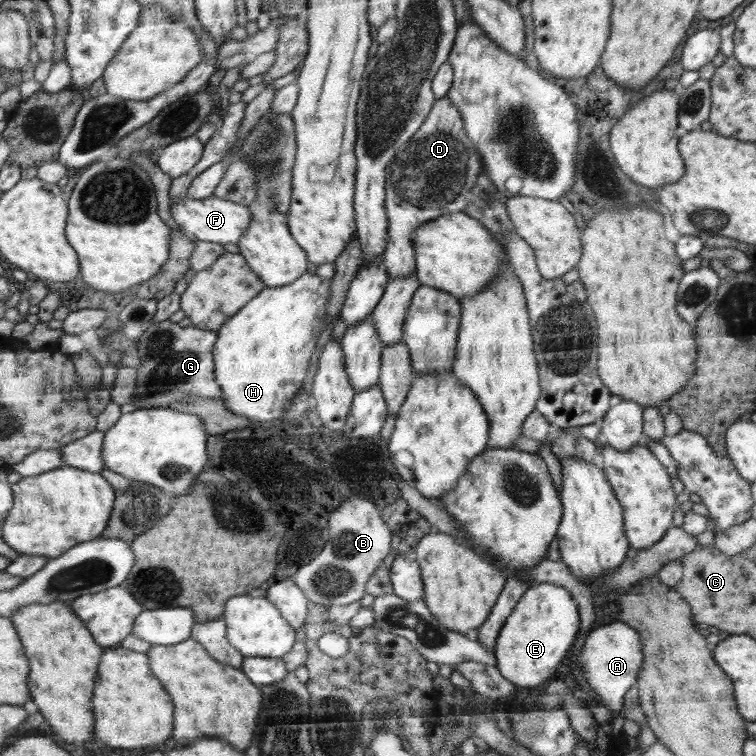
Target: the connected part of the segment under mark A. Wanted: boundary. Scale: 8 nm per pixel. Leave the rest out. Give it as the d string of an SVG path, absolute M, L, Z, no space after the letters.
M614 622L606 626L600 625L591 629L580 650L576 666L584 672L584 678L592 690L601 696L602 704L611 711L620 712L622 708L625 708L626 694L637 684L638 671L642 666L640 650L642 648L640 648L638 634L622 622Z

